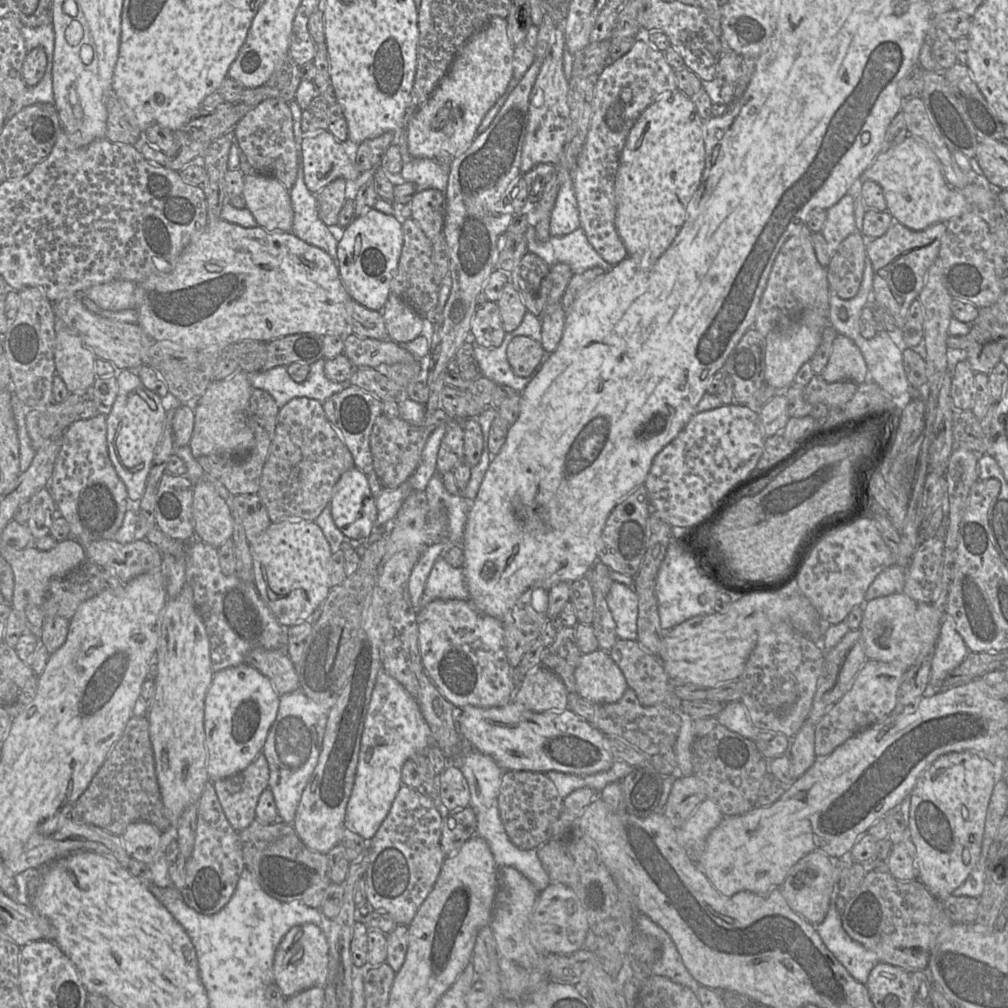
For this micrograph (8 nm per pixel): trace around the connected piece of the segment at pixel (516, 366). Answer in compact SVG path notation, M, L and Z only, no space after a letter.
M528 336L514 337L507 348L508 362L520 377L529 376L540 363L545 350L541 343Z

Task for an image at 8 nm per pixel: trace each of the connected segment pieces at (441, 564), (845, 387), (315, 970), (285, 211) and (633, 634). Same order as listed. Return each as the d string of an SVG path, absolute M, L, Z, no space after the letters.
M443 557L435 561L430 571L417 611L436 599L470 601L463 569L452 567Z
M813 374L804 387L804 395L811 405L824 403L828 407L843 407L854 396L857 388L858 384L853 381L826 382L821 374Z
M315 924L297 925L287 932L274 956L274 983L285 998L311 987L325 987L328 977L328 951L327 937Z
M258 172L245 175L242 195L258 226L269 232L292 232L290 191L278 179Z
M614 570L609 571L613 583L606 600L616 624L618 639L637 639L638 596L633 589L633 578Z

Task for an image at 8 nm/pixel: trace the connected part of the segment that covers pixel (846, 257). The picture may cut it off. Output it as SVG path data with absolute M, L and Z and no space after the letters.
M860 231L848 235L827 266L829 290L842 299L851 299L859 291L865 268L866 241Z

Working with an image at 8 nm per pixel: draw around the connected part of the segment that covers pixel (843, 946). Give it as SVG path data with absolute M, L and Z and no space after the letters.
M838 879L834 882L830 907L825 919L813 925L826 948L859 983L866 984L869 973L879 962L876 954L853 940L843 929L841 912L836 907L840 895Z

